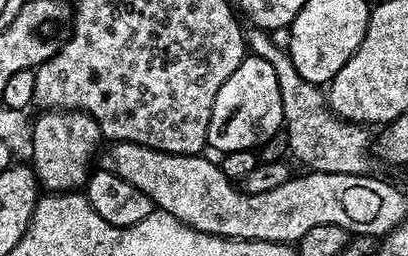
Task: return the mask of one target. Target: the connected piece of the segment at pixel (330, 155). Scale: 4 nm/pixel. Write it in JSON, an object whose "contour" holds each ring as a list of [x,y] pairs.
{"contour":[[[251,27],[246,30],[245,40],[250,56],[265,59],[265,63],[269,63],[269,67],[273,67],[277,74],[277,87],[281,87],[283,129],[287,133],[287,145],[291,148],[292,155],[301,164],[307,165],[303,167],[317,173],[374,174],[377,157],[372,146],[371,149],[367,146],[368,130],[355,121],[347,121],[337,116],[327,101],[326,92],[320,86],[297,75],[297,67],[293,67],[290,52],[275,46],[269,32]]]}

